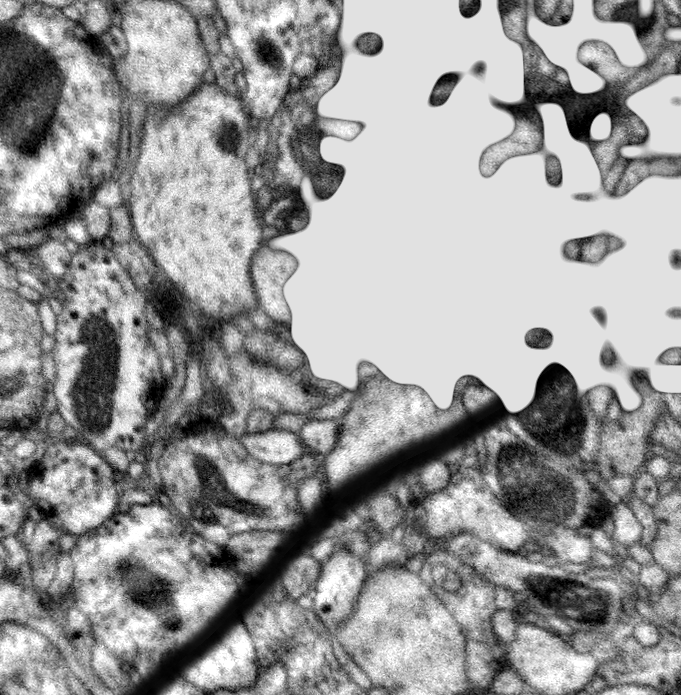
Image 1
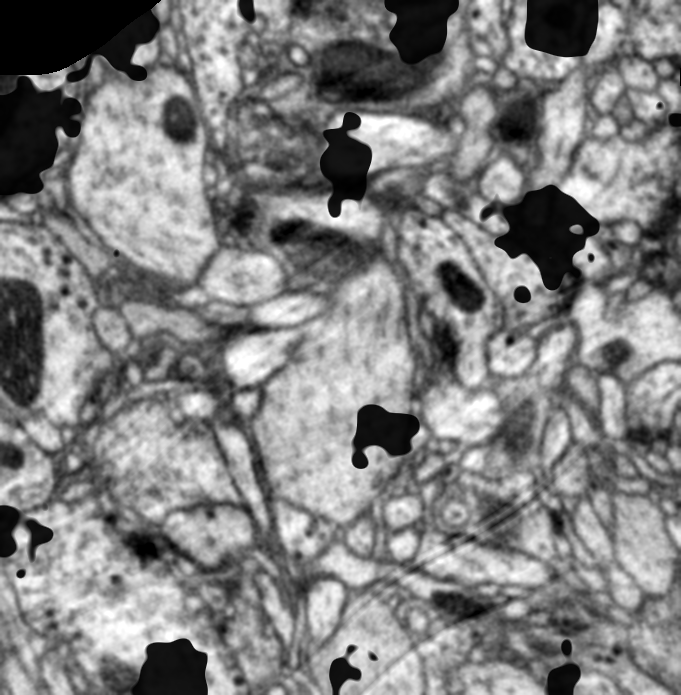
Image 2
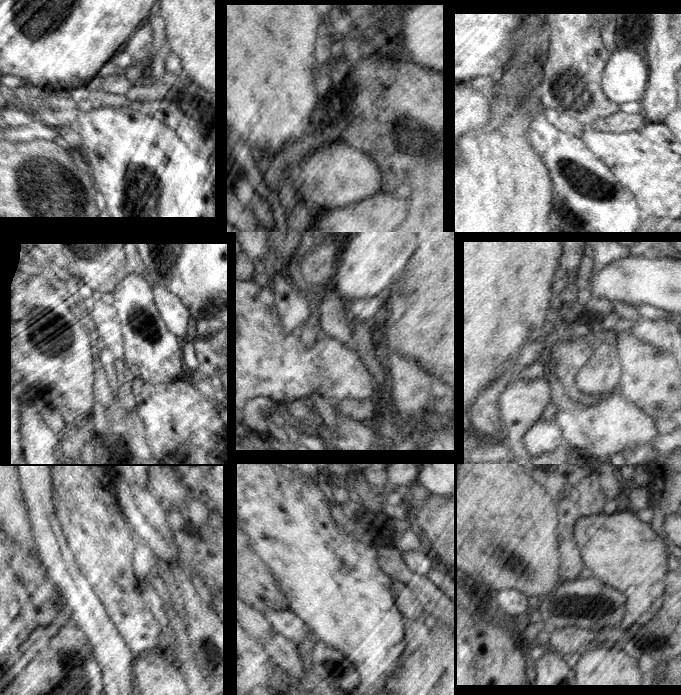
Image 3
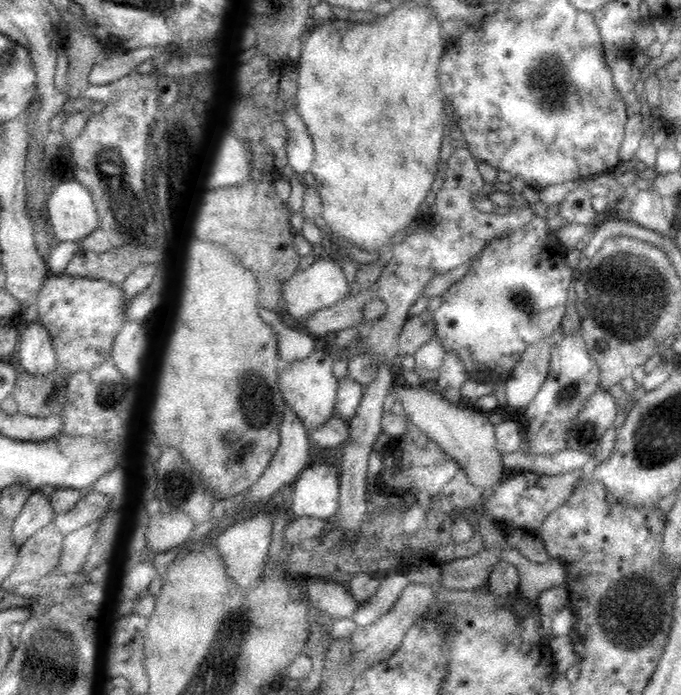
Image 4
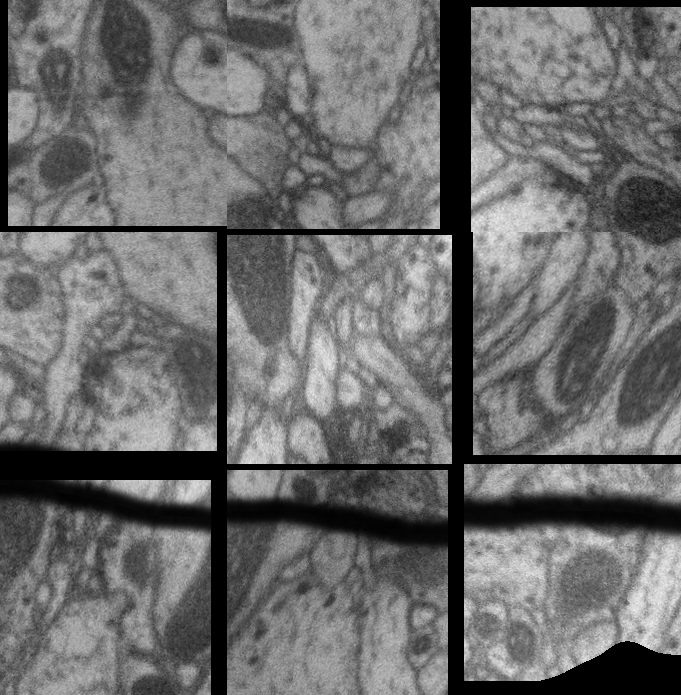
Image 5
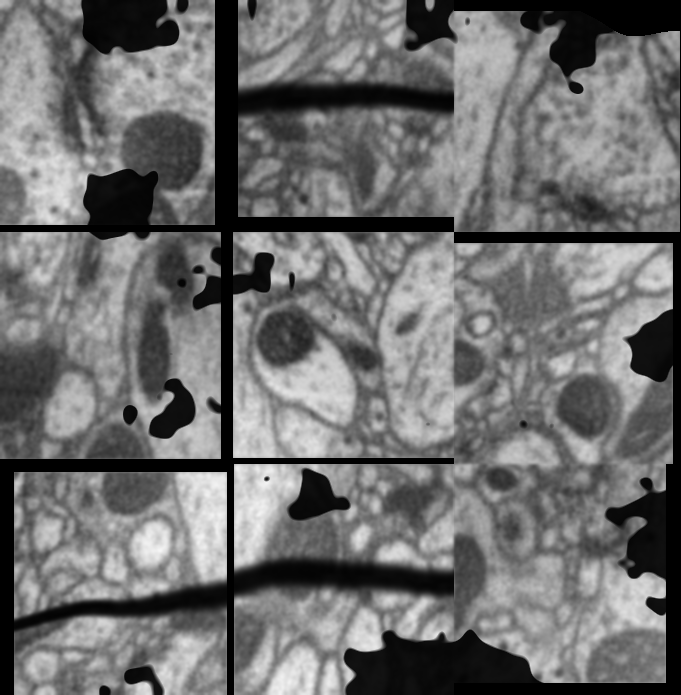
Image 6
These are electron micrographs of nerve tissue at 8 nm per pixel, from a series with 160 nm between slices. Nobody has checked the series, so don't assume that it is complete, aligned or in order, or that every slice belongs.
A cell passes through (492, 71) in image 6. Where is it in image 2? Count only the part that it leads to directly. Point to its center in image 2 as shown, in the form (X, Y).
(135, 176)

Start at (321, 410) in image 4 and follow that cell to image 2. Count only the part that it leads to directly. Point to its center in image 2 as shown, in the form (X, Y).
(251, 357)

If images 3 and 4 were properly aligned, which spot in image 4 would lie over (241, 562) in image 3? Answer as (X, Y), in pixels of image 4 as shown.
(491, 661)

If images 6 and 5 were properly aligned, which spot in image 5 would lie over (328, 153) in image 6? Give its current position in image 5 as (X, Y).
(535, 355)

